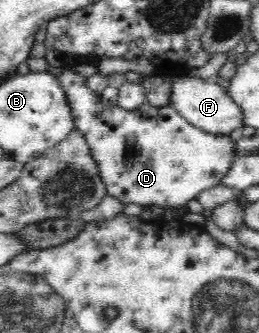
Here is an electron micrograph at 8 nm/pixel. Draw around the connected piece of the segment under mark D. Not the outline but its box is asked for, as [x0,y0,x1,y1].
[58,63,235,207]

